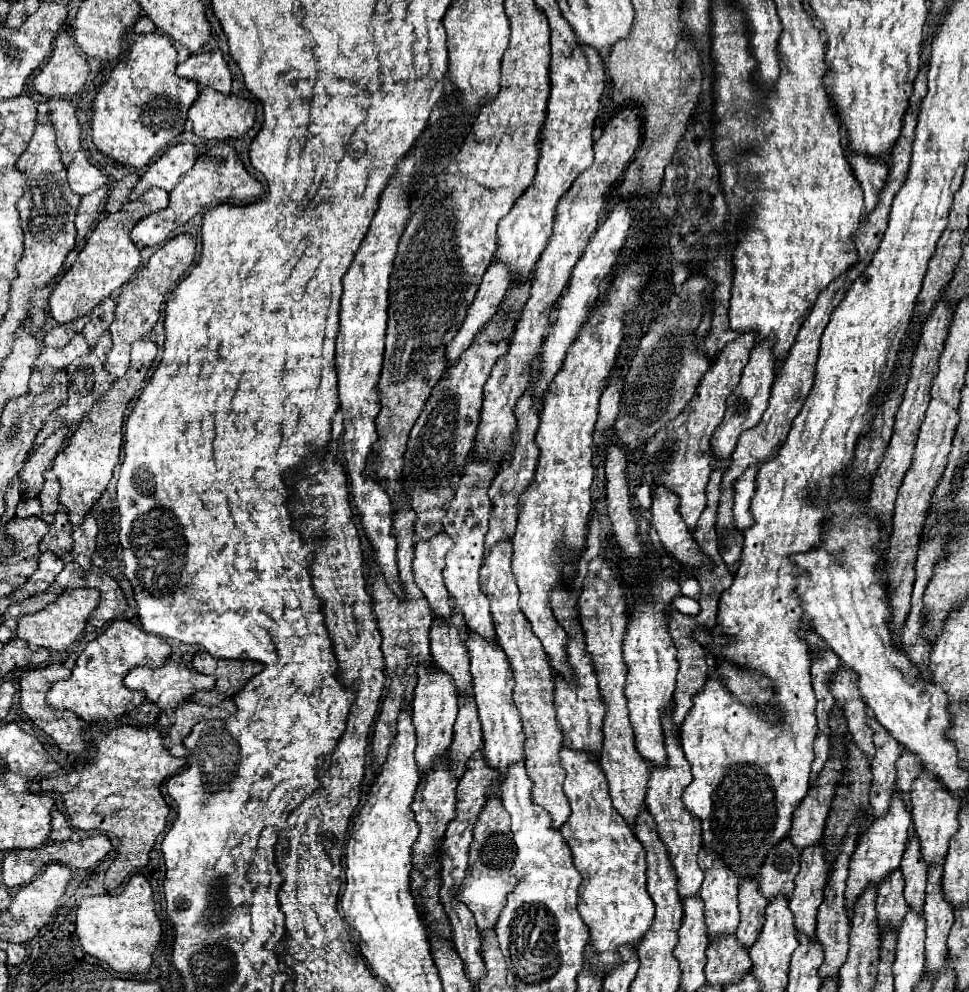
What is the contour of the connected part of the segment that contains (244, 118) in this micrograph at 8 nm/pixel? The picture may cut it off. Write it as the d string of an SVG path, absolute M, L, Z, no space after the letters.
M202 88L188 118L194 124L194 134L202 138L240 138L254 126L256 108L246 98L234 94L222 96L212 88Z

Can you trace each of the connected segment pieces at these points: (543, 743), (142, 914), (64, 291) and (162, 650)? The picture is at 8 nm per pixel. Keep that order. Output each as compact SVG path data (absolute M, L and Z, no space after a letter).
M500 540L496 546L490 548L490 554L484 558L484 564L480 568L480 586L486 598L490 600L490 610L494 618L496 628L496 640L502 644L504 652L510 658L512 670L514 670L514 704L522 718L524 728L524 754L526 754L526 770L530 780L534 782L532 788L532 800L546 808L554 818L554 828L560 828L564 820L570 816L568 800L562 792L562 782L566 776L566 770L560 764L560 746L562 746L562 730L556 720L556 708L554 708L554 684L552 684L552 668L548 664L548 656L542 648L542 642L532 632L530 622L518 608L518 586L510 572L512 562L512 542Z
M134 874L118 896L84 898L76 914L76 934L82 948L106 962L116 972L144 974L152 966L152 956L162 940L162 924L154 912L152 888L142 874Z
M152 188L140 200L128 202L120 212L108 214L104 220L100 220L96 228L90 232L84 250L78 254L72 268L62 276L56 290L52 292L50 316L60 324L74 322L80 316L90 314L104 298L112 296L118 288L122 288L140 268L140 250L130 240L130 230L140 218L164 210L166 206L168 206L168 192Z
M114 620L104 634L100 634L96 640L92 640L84 652L78 656L72 676L64 682L52 684L46 700L50 708L70 710L76 716L80 716L86 722L94 722L102 728L112 726L122 714L126 714L130 708L142 704L146 696L136 690L128 690L124 686L124 676L136 668L136 666L148 666L158 668L162 666L172 654L172 646L154 634L144 632L142 628L134 626L128 620Z

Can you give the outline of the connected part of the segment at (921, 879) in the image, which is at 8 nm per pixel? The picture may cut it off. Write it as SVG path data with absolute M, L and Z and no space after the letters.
M918 836L908 838L906 852L902 856L900 870L906 878L904 896L908 900L908 906L916 912L922 912L924 908L924 888L926 888L926 864L922 864L922 854L918 852Z

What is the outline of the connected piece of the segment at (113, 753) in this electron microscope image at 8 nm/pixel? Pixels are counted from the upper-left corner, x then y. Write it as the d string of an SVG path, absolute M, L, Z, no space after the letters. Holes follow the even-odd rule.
M118 726L96 740L94 754L90 754L84 770L72 770L72 796L64 796L64 808L72 826L80 830L100 830L120 840L118 856L106 872L106 886L110 890L118 890L132 872L148 864L150 850L164 832L170 812L160 786L184 764L186 758L174 758L164 748L160 730ZM98 810L114 812L100 814Z

